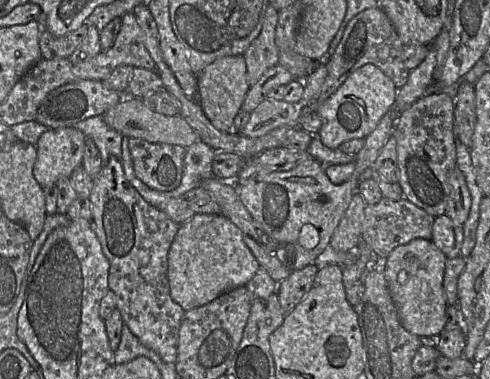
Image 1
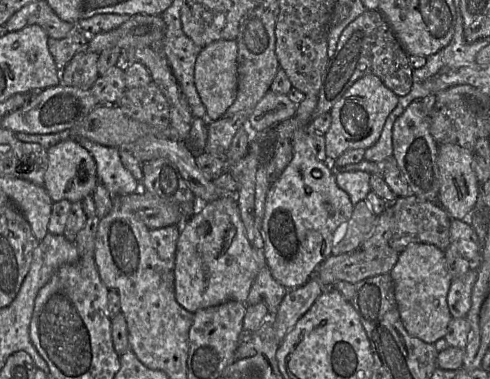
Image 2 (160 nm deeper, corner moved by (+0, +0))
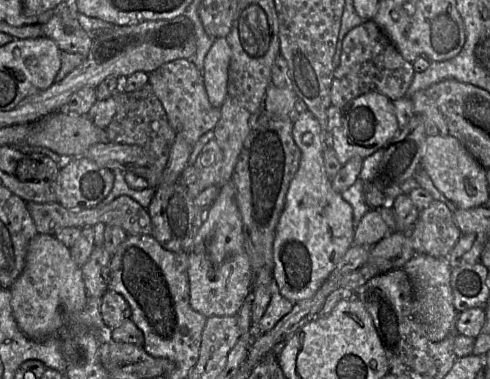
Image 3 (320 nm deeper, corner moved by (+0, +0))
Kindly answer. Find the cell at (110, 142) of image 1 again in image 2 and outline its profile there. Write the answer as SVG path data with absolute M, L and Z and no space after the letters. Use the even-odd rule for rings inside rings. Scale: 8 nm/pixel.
M72 129L65 131L91 153L97 165L98 180L112 197L137 193L141 186L123 166L119 148L103 146L86 138L78 137Z

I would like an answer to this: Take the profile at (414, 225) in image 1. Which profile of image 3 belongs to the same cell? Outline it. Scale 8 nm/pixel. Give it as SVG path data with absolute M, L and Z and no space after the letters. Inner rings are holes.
M434 199L427 208L419 211L417 221L406 234L416 253L447 257L462 232L448 207Z

